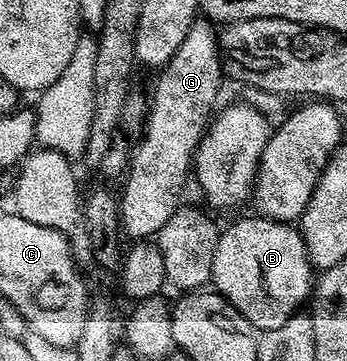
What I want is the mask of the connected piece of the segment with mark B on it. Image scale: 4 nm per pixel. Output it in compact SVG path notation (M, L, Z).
M255 216L240 218L233 226L219 231L216 247L212 256L212 281L215 293L225 298L233 308L252 326L253 331L263 332L282 328L286 320L309 301L314 286L314 267L308 260L308 249L304 247L304 238L295 225L275 222L272 218Z

